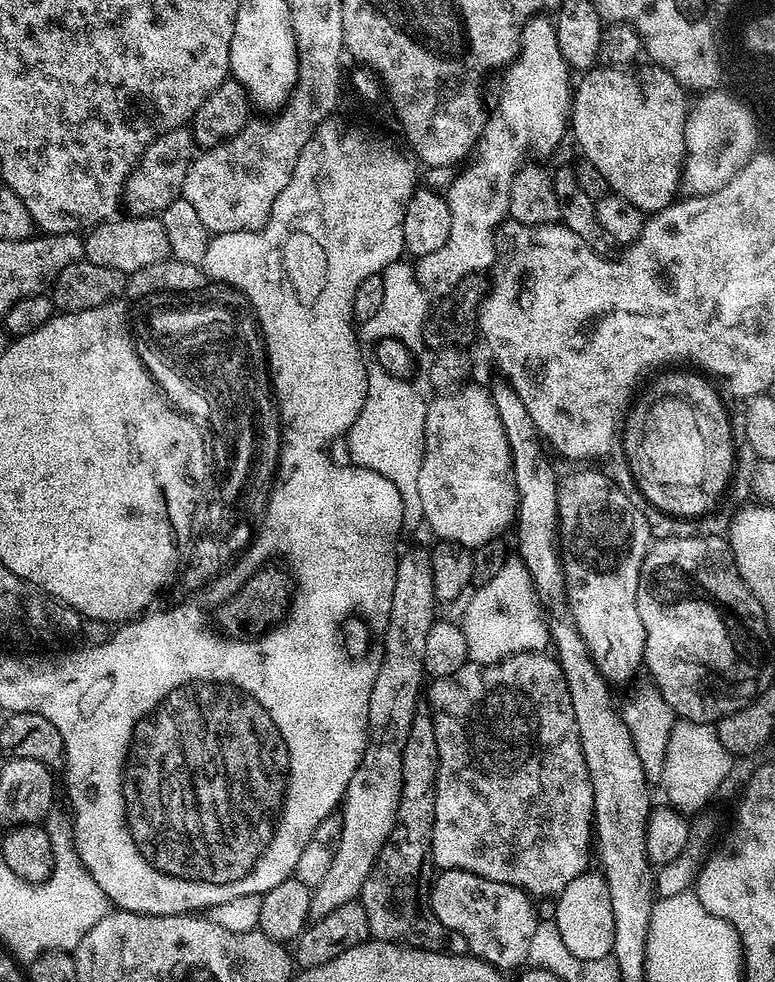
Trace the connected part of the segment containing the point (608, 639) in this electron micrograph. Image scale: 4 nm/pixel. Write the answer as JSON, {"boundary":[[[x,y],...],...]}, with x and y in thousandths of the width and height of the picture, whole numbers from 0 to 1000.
{"boundary":[[[773,479],[738,481],[721,490],[717,498],[717,534],[720,535],[720,574],[728,577],[725,595],[733,606],[733,623],[738,638],[746,642],[766,678],[786,698],[805,697],[831,676],[834,642],[823,629],[823,589],[831,565],[843,547],[840,536],[813,507]]]}

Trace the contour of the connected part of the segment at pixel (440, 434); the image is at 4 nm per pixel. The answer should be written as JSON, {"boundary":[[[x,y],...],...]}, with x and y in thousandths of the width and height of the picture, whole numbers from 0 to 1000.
{"boundary":[[[600,390],[587,397],[563,401],[547,416],[547,465],[539,481],[539,502],[545,507],[546,533],[557,537],[559,547],[613,560],[619,554],[641,549],[662,537],[671,504],[661,482],[659,456],[648,429],[628,394]]]}

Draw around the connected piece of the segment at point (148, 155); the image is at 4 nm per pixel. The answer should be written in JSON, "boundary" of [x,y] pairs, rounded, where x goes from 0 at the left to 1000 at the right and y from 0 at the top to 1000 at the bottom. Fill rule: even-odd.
{"boundary":[[[241,129],[227,130],[222,134],[209,136],[200,145],[181,158],[179,164],[157,195],[157,208],[173,220],[201,220],[219,210],[236,197],[237,182],[243,169],[249,162],[250,154],[246,133]]]}

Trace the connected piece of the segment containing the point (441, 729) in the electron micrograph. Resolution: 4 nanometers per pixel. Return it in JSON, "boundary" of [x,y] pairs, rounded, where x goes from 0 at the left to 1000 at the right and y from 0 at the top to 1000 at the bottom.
{"boundary":[[[675,664],[667,668],[654,668],[646,672],[644,676],[610,676],[608,674],[599,676],[591,682],[586,682],[586,686],[579,688],[563,688],[559,697],[554,696],[550,701],[550,717],[557,726],[557,735],[560,737],[560,752],[565,760],[565,788],[563,789],[563,812],[560,813],[560,845],[557,846],[557,879],[564,885],[572,886],[585,884],[586,886],[596,886],[606,890],[617,890],[622,894],[632,894],[637,898],[648,898],[649,900],[662,900],[665,904],[674,904],[677,908],[688,913],[707,912],[711,910],[721,910],[735,898],[741,898],[741,894],[755,891],[760,887],[759,884],[759,868],[761,872],[761,852],[766,847],[766,804],[761,796],[761,788],[756,784],[756,772],[751,768],[751,756],[748,755],[748,744],[746,743],[746,735],[741,731],[741,715],[735,715],[735,703],[730,699],[730,690],[725,686],[721,675],[711,667],[702,664]]]}

